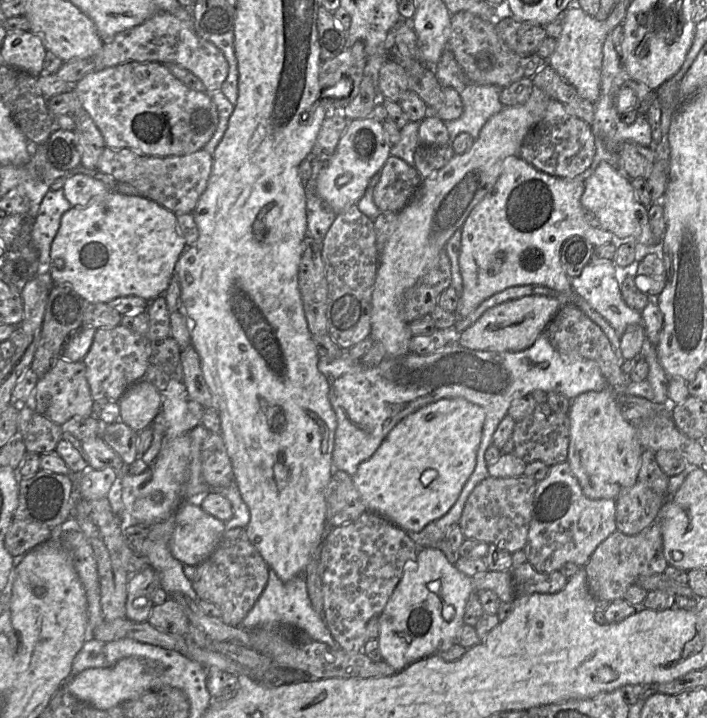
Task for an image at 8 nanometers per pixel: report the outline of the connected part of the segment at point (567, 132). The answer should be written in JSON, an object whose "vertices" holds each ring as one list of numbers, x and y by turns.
{"vertices":[[550,99,542,119,531,128,519,149,518,156,549,175,575,178,588,173,596,152,591,125,568,113,562,103]]}

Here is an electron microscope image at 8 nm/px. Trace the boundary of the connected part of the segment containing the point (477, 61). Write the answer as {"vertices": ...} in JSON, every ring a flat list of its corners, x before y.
{"vertices":[[460,11,451,16,451,31,447,41,455,60,470,83,496,85,505,88,522,78,532,78,548,61,537,54,521,56,511,51,499,38,495,22,485,20,469,11]]}

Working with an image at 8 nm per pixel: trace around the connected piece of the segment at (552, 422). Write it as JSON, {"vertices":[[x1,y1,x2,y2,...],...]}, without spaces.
{"vertices":[[552,412,549,416,531,414,515,423,511,437,501,450,502,453,513,454,521,458,527,464,539,460,551,467,567,461,569,440,569,413]]}

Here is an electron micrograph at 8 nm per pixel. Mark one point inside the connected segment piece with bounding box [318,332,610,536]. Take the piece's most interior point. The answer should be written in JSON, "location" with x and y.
{"location":[368,402]}

